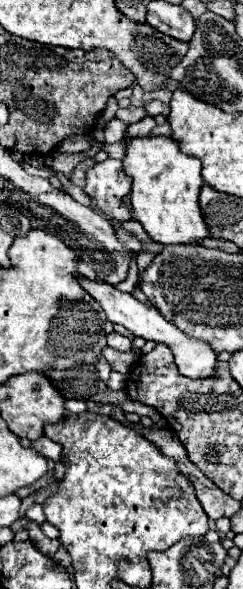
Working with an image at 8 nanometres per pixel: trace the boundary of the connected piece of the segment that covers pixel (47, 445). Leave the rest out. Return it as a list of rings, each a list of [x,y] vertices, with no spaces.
[[[42,436],[40,440],[34,440],[34,442],[32,442],[32,450],[36,450],[38,454],[42,454],[42,456],[54,460],[54,462],[58,462],[58,460],[60,460],[60,454],[62,454],[60,444],[48,440],[46,436]]]

